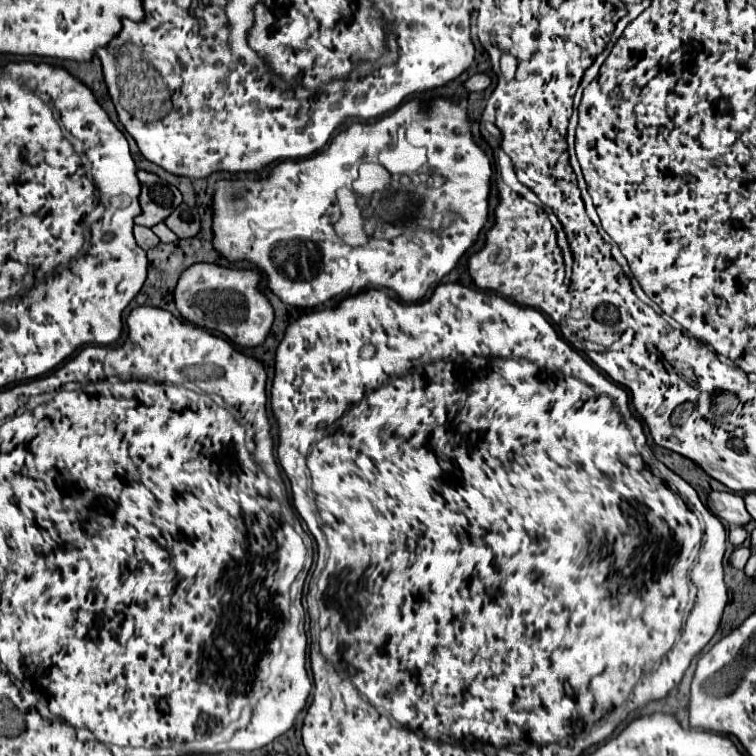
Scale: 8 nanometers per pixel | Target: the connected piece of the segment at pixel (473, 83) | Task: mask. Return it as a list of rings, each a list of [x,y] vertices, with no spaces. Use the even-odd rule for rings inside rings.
[[[476,73],[476,75],[472,75],[472,77],[464,83],[464,87],[466,87],[468,91],[480,91],[480,89],[490,87],[490,83],[492,83],[490,75],[486,75],[486,73]]]

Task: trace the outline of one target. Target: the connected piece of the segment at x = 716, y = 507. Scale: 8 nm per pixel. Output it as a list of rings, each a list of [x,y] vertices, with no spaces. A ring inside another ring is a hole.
[[[712,491],[712,493],[708,495],[708,509],[710,509],[716,517],[728,521],[730,525],[740,525],[740,527],[744,527],[744,525],[752,519],[750,513],[748,513],[748,509],[746,509],[746,505],[744,505],[742,495],[732,493],[732,491],[726,491],[726,493]]]

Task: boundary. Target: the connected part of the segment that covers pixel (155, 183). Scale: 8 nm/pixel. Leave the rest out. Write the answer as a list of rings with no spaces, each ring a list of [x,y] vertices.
[[[138,171],[138,179],[142,185],[140,205],[144,213],[136,217],[134,223],[152,227],[166,221],[166,217],[182,203],[182,193],[174,185],[164,183],[158,175],[148,171]]]

